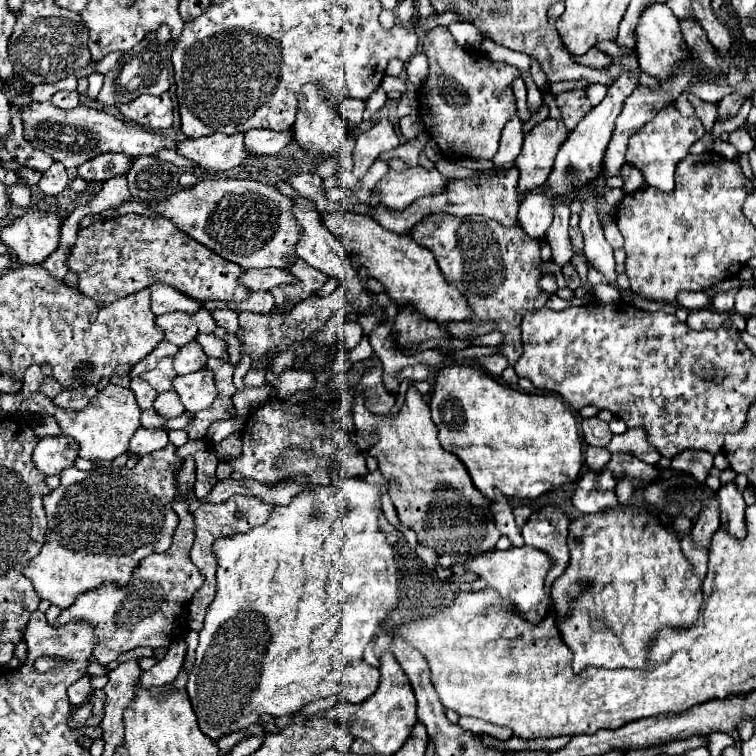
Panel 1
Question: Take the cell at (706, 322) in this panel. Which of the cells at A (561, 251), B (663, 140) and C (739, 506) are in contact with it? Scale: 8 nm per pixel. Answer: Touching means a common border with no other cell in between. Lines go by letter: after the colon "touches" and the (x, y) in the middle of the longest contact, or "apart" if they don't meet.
A: apart
B: apart
C: apart

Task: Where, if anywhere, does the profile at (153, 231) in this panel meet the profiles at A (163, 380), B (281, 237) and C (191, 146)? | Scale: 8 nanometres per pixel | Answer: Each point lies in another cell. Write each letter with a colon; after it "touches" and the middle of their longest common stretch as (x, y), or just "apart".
A: apart
B: touches (202, 243)
C: apart

